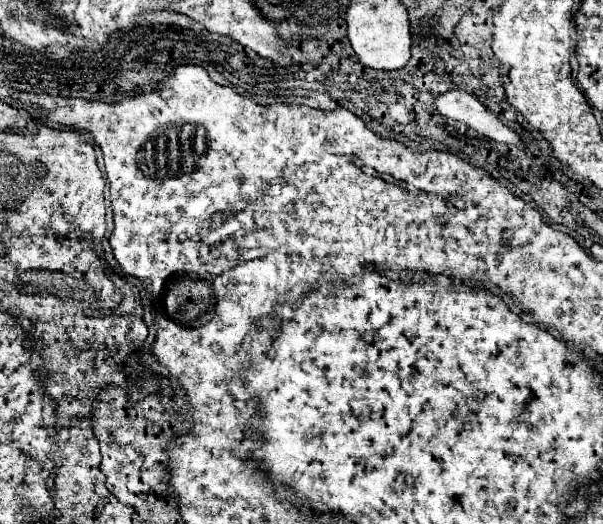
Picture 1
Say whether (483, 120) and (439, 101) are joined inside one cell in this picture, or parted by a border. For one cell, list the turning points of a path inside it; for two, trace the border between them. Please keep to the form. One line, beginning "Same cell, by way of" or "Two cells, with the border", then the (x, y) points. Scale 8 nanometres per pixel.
Same cell, by way of (461, 111)

